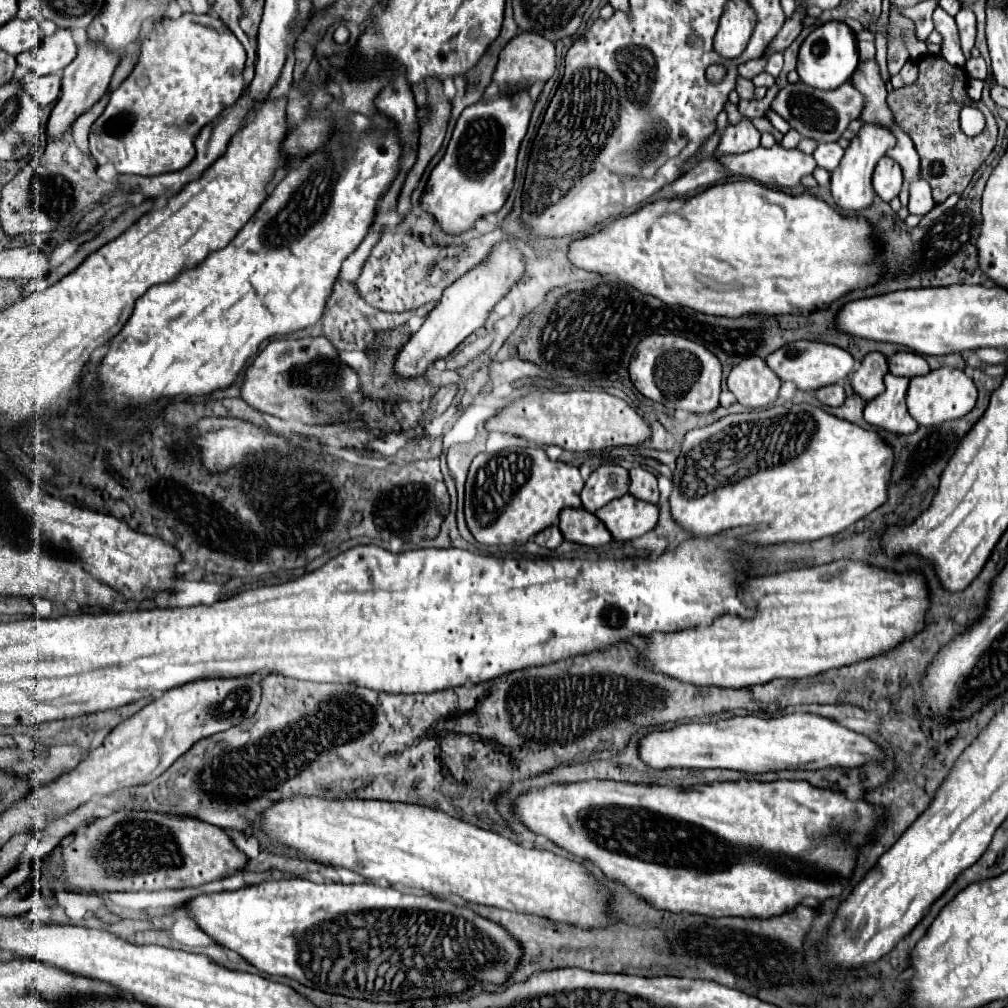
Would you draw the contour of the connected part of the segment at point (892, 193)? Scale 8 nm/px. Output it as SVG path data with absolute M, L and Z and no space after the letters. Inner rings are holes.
M883 156L877 162L875 172L873 172L873 188L875 188L877 196L883 198L885 202L891 202L899 194L901 182L903 182L901 166L895 160Z

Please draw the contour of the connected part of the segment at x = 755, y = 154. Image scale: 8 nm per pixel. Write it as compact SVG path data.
M779 144L773 148L759 146L745 154L721 158L719 162L725 162L729 170L737 170L739 176L747 176L775 188L793 188L801 184L801 178L813 174L817 166L813 156L807 156L795 148L785 150Z

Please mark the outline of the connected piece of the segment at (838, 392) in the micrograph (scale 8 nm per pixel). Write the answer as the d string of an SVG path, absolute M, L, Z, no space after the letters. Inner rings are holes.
M833 384L833 386L821 388L817 392L817 398L819 398L819 402L823 402L827 406L843 406L847 396L845 396L845 390L843 390L841 384Z

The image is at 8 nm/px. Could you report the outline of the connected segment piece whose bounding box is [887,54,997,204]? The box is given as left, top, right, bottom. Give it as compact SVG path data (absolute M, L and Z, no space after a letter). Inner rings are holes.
M927 54L919 60L917 82L893 90L887 96L887 102L897 118L897 124L911 136L915 150L921 156L921 178L925 178L931 184L933 200L941 204L951 194L963 194L975 170L979 170L979 166L985 162L985 158L993 152L997 144L997 122L987 108L981 108L985 112L987 126L979 136L969 138L959 128L961 108L967 104L977 106L977 102L967 98L965 70L951 66L941 56Z

